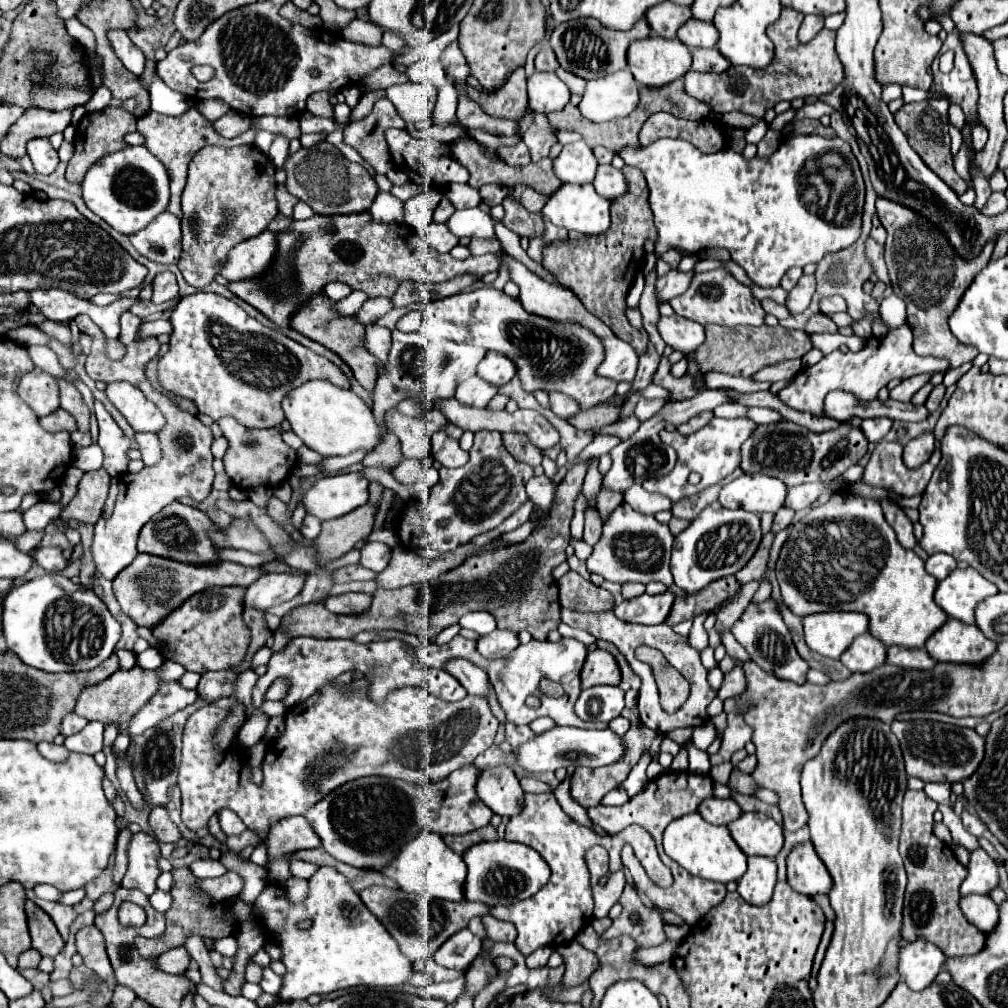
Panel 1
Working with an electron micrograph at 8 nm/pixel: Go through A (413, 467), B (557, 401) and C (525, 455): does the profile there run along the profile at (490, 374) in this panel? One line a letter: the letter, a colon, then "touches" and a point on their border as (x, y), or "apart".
A: apart
B: apart
C: apart

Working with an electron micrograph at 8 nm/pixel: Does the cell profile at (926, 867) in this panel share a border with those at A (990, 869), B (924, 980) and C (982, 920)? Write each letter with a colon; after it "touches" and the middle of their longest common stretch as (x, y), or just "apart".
A: touches (963, 881)
B: touches (932, 943)
C: touches (969, 919)

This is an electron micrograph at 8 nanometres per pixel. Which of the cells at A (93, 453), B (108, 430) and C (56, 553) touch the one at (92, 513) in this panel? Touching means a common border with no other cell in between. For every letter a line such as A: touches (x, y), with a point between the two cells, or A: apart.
A: touches (93, 470)
B: touches (106, 471)
C: apart

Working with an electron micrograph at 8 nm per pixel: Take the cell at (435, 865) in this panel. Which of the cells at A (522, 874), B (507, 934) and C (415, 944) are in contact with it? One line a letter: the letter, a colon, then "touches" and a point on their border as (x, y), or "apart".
A: touches (465, 877)
B: apart
C: touches (431, 898)

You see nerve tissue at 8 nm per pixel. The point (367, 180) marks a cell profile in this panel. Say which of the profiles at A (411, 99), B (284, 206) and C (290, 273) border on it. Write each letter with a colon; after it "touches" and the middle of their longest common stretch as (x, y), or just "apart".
A: apart
B: touches (290, 192)
C: touches (340, 213)

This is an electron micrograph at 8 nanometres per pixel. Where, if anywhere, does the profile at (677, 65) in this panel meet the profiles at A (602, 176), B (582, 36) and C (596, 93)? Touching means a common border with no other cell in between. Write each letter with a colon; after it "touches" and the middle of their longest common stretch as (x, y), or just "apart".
A: apart
B: touches (631, 43)
C: touches (633, 75)

